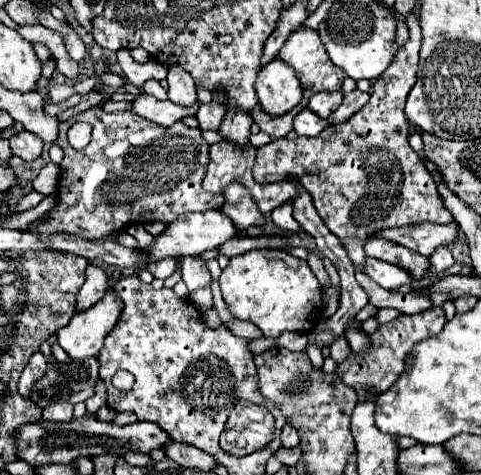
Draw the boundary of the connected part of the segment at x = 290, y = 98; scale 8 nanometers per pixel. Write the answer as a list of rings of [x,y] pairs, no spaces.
[[[274,59],[258,71],[254,87],[260,109],[272,117],[282,117],[302,99],[302,87],[294,71],[280,59]]]

